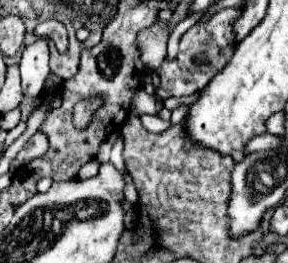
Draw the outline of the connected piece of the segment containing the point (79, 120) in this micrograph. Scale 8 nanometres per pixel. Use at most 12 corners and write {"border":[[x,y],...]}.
{"border":[[102,96],[74,105],[74,125],[88,127],[92,115],[103,104]]}

